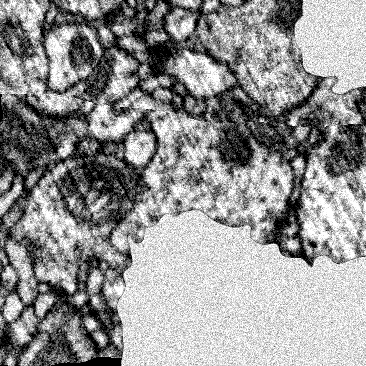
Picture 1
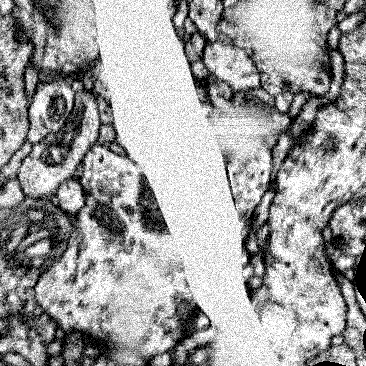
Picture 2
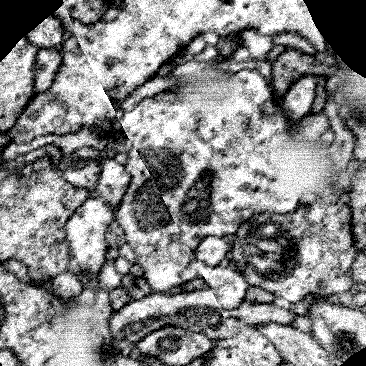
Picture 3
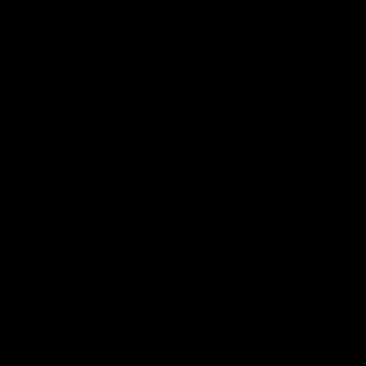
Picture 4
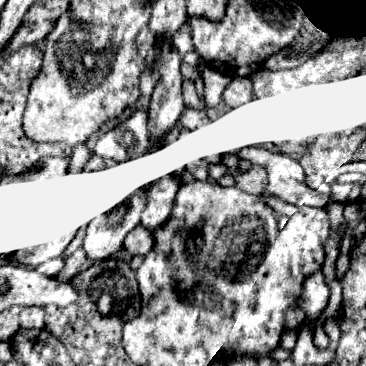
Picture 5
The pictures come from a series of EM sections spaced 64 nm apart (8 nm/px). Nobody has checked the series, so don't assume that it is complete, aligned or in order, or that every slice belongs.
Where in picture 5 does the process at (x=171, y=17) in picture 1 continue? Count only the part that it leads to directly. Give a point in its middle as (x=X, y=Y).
(x=239, y=95)

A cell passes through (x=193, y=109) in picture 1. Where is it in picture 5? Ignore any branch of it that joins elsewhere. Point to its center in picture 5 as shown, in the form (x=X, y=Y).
(x=253, y=183)

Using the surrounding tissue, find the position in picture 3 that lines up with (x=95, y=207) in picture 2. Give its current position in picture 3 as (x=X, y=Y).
(x=199, y=224)

